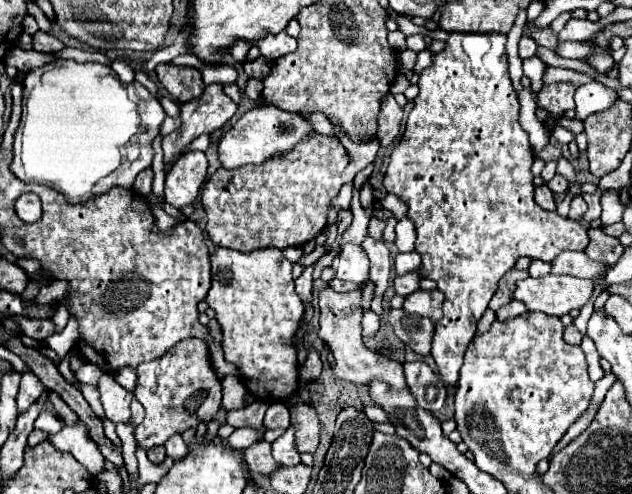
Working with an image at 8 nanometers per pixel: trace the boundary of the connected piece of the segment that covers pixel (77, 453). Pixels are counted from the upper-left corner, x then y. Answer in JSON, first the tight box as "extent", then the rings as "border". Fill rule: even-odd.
{"extent":[49,423,105,475],"border":[[[85,423],[65,425],[59,433],[51,435],[49,441],[57,445],[57,449],[71,453],[93,475],[97,475],[103,471],[105,457],[101,457],[101,451],[97,449],[97,445],[93,445],[93,441],[87,435],[89,435],[89,429],[85,427]]]}

